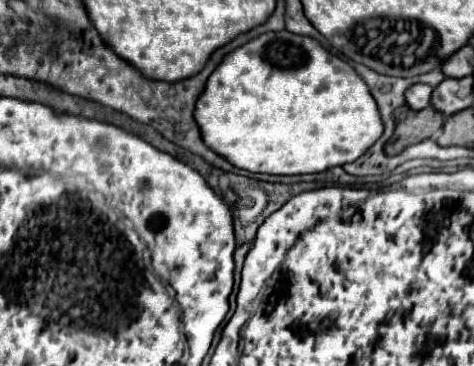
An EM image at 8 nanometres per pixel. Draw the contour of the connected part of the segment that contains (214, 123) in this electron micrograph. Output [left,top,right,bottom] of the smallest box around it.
[194,30,384,174]

